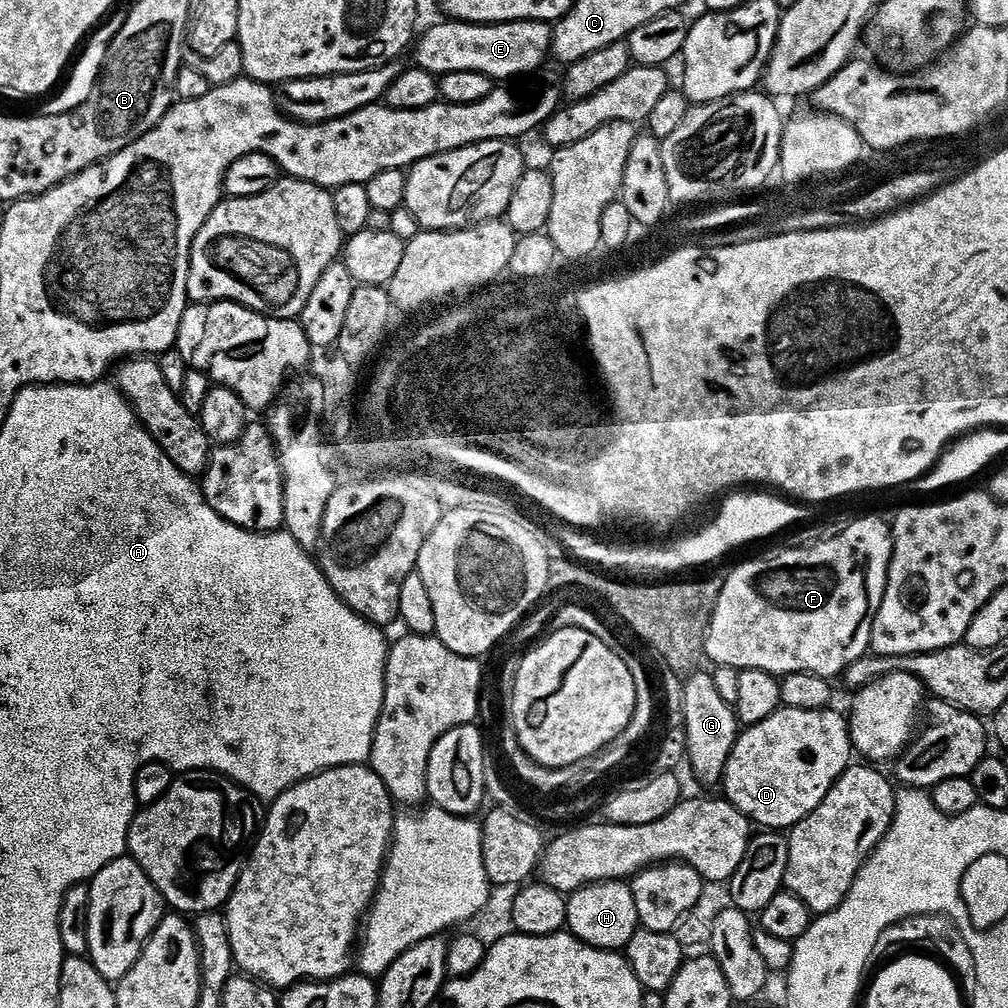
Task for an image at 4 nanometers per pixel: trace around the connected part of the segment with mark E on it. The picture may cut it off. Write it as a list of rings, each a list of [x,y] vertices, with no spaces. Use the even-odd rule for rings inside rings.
[[[445,19],[444,24],[436,24],[424,32],[424,37],[415,45],[416,60],[415,67],[425,68],[433,76],[441,78],[449,72],[470,71],[481,72],[482,75],[491,78],[496,82],[508,82],[513,78],[523,77],[525,74],[532,74],[535,68],[544,64],[544,59],[549,59],[552,51],[553,29],[542,22],[510,22],[509,24],[462,24],[459,20]]]

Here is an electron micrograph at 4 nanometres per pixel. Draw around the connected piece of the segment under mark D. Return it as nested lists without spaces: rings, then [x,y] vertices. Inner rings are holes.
[[[781,707],[770,718],[757,724],[749,724],[736,737],[736,745],[724,767],[723,795],[753,825],[764,830],[791,830],[804,821],[830,794],[830,790],[840,781],[840,776],[854,760],[850,724],[833,710],[811,712]]]

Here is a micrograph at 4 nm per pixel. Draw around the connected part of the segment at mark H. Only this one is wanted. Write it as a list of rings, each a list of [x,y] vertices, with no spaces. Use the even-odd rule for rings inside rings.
[[[603,880],[597,884],[587,884],[585,888],[571,893],[567,902],[567,931],[592,948],[620,952],[627,949],[630,938],[641,931],[638,906],[634,906],[634,894],[623,880]]]

